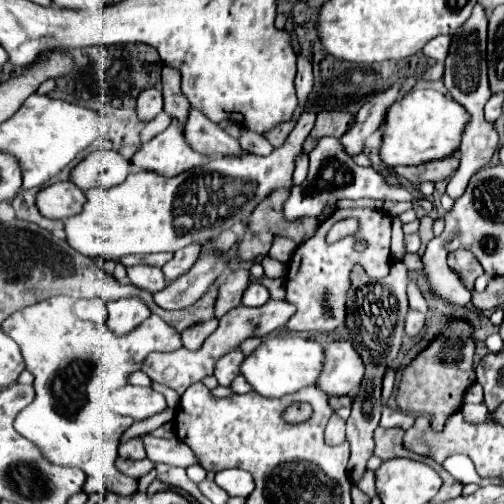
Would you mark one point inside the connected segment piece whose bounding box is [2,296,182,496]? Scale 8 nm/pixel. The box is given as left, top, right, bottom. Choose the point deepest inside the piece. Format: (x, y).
(76, 363)

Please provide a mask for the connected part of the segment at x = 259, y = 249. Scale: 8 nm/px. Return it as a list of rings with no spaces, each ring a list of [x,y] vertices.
[[[276,188],[276,192],[272,192],[272,196],[268,196],[268,200],[262,200],[248,222],[248,232],[244,232],[244,236],[238,242],[238,256],[246,262],[252,262],[254,258],[262,258],[268,254],[274,236],[288,236],[292,238],[296,244],[302,244],[304,240],[312,238],[316,232],[316,218],[308,218],[308,220],[296,220],[296,224],[288,224],[288,220],[284,220],[282,214],[282,206],[284,200],[288,200],[288,192],[280,192],[280,188]]]

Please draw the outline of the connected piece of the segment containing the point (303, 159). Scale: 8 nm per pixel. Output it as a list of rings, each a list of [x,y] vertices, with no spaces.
[[[300,156],[296,160],[296,170],[294,170],[294,184],[302,184],[308,176],[308,156]]]

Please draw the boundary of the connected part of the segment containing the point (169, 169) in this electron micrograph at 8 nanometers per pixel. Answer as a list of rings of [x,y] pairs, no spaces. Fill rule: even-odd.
[[[176,120],[158,136],[140,146],[140,150],[130,158],[130,164],[140,170],[158,172],[160,176],[176,176],[194,166],[204,164],[206,156],[194,152]]]

